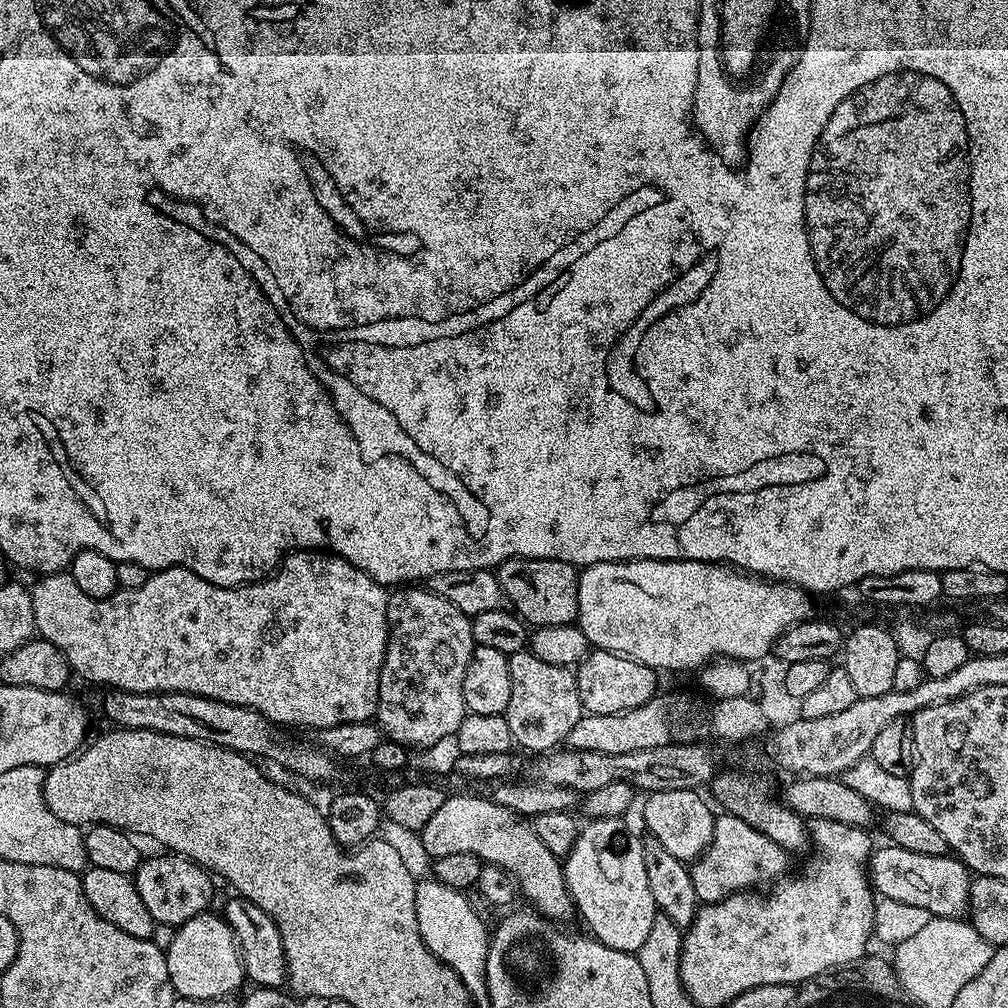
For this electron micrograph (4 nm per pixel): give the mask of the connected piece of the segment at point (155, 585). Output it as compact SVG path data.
M297 550L288 553L280 561L275 572L255 584L242 584L239 588L223 588L214 586L198 574L185 568L162 568L153 571L146 582L137 588L120 588L113 596L99 600L90 598L90 594L82 594L82 589L67 572L53 572L39 577L30 591L34 602L34 622L36 631L43 639L48 640L62 654L66 654L66 662L72 667L77 677L89 680L92 684L104 684L108 688L121 688L127 692L185 692L198 694L206 698L214 698L218 702L230 702L234 706L253 708L262 713L267 720L277 726L293 724L296 728L312 728L319 730L330 726L342 726L342 722L362 722L372 720L378 706L378 686L382 674L382 662L386 654L388 641L388 597L389 589L374 578L370 578L362 570L358 570L342 557L329 554L324 550Z

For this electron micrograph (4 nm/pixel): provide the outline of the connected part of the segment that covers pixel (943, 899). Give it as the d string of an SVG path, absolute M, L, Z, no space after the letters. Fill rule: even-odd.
M895 846L877 847L868 858L868 879L883 899L922 906L932 917L960 918L968 912L970 869L955 855L914 854Z

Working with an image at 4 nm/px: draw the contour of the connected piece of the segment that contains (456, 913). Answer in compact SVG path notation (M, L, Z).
M434 878L421 879L416 886L416 917L422 942L446 966L450 966L462 978L473 1001L488 999L486 986L486 958L488 957L489 929L484 929L484 920L472 909L464 892L454 890Z

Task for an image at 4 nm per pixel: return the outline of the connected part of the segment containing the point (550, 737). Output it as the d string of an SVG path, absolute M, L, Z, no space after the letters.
M530 650L509 655L510 702L503 716L510 722L510 734L517 745L528 752L543 754L559 749L567 741L570 730L585 715L578 682L572 668L550 666Z

